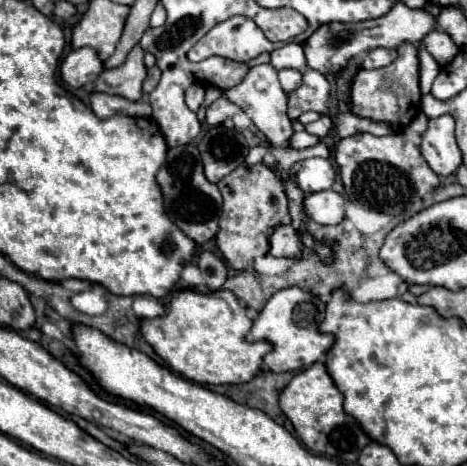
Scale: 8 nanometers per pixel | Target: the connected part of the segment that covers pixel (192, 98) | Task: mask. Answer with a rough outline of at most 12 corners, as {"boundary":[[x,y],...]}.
{"boundary":[[192,84],[186,92],[186,106],[198,110],[204,100],[204,86]]}

